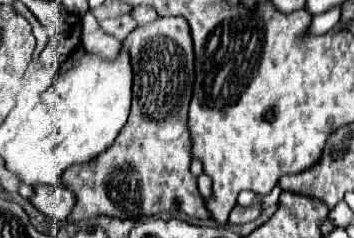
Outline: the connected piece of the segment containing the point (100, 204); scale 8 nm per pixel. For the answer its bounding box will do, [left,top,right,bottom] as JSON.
[62,16,210,222]

